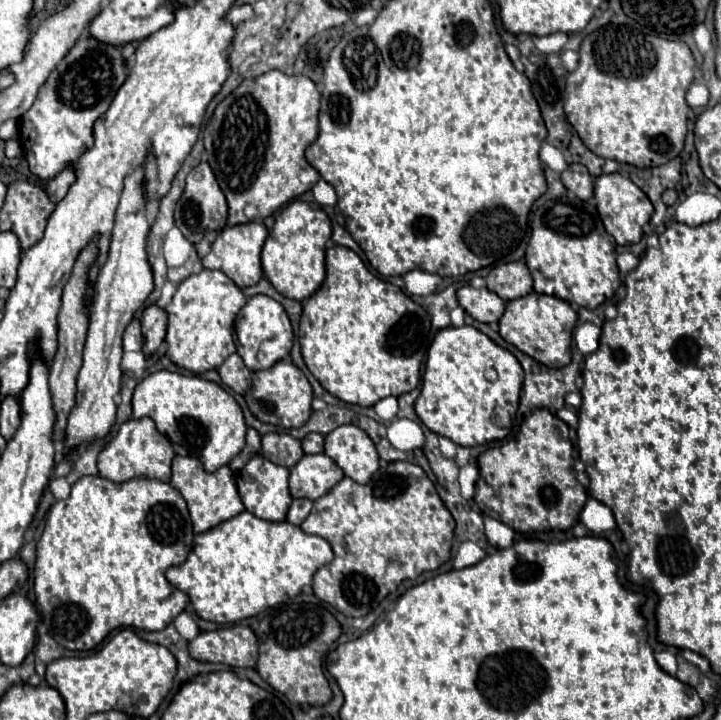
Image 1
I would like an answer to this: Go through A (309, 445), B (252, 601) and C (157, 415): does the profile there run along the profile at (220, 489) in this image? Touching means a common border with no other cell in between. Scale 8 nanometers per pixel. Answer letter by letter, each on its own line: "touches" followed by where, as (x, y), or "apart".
A: apart
B: touches (220, 523)
C: touches (202, 463)

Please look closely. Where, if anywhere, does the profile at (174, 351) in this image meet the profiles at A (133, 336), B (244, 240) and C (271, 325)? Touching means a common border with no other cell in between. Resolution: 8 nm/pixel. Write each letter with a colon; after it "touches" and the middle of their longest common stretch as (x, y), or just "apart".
A: apart
B: touches (225, 275)
C: touches (234, 326)

